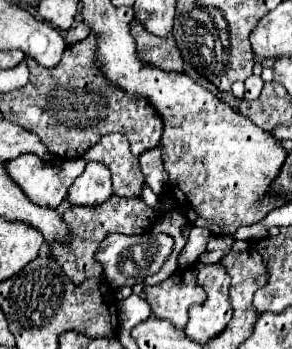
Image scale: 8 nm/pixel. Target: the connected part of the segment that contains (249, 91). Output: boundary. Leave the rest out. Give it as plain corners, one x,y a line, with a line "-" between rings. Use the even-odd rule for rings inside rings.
250,76
246,82
244,82
244,86
246,86
246,94
244,94
244,100
256,100
258,98
258,94
260,94
260,90
262,90
262,78
260,76

